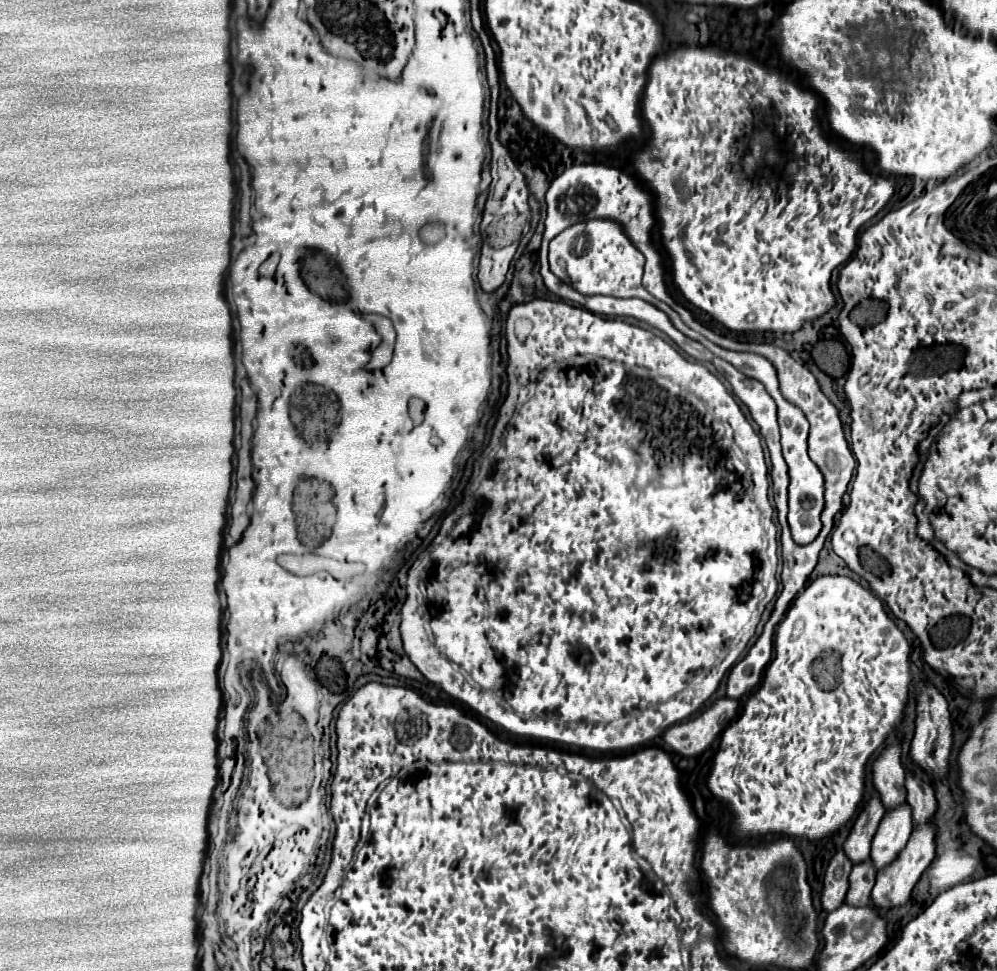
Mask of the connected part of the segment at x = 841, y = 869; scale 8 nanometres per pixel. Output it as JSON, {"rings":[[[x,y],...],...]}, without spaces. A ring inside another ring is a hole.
{"rings":[[[838,851],[824,875],[824,887],[822,887],[822,909],[826,913],[832,913],[844,903],[846,891],[848,891],[848,875],[852,871],[852,863],[846,859],[844,851]]]}

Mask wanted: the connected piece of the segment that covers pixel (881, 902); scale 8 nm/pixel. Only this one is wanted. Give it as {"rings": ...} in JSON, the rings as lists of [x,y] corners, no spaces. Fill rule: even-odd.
{"rings":[[[932,823],[928,825],[920,825],[918,829],[912,831],[906,847],[900,851],[900,855],[896,857],[898,861],[892,861],[884,871],[878,873],[876,877],[876,885],[872,889],[872,907],[874,909],[894,909],[894,907],[902,907],[904,903],[910,901],[912,889],[918,883],[920,875],[926,871],[926,867],[932,863],[934,859],[934,835],[936,835],[936,827]]]}

